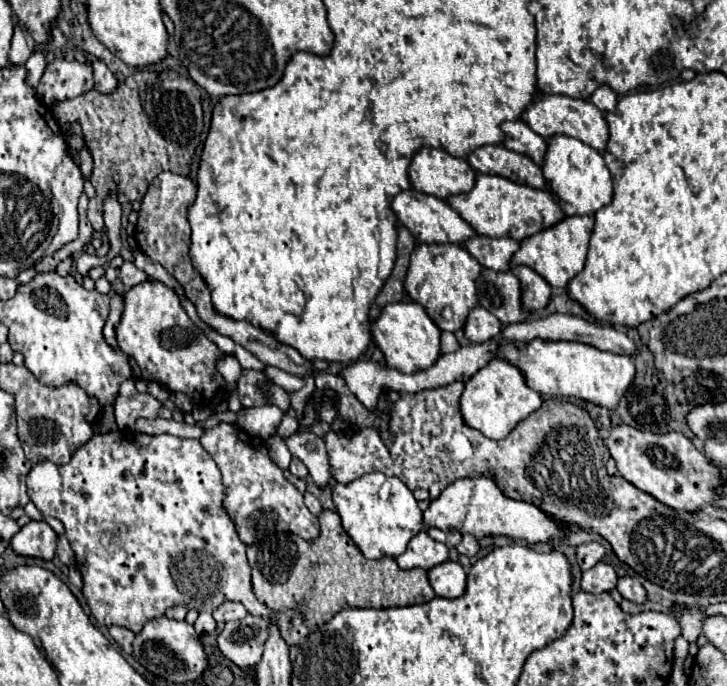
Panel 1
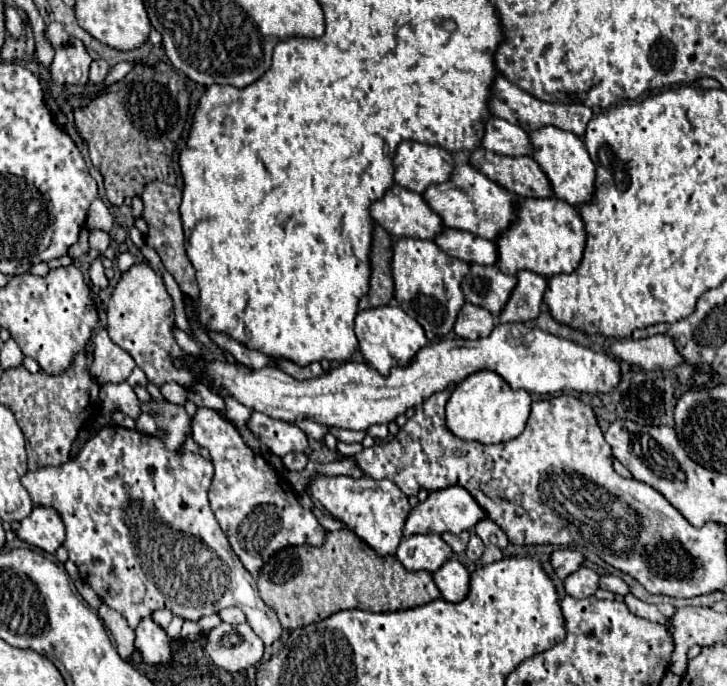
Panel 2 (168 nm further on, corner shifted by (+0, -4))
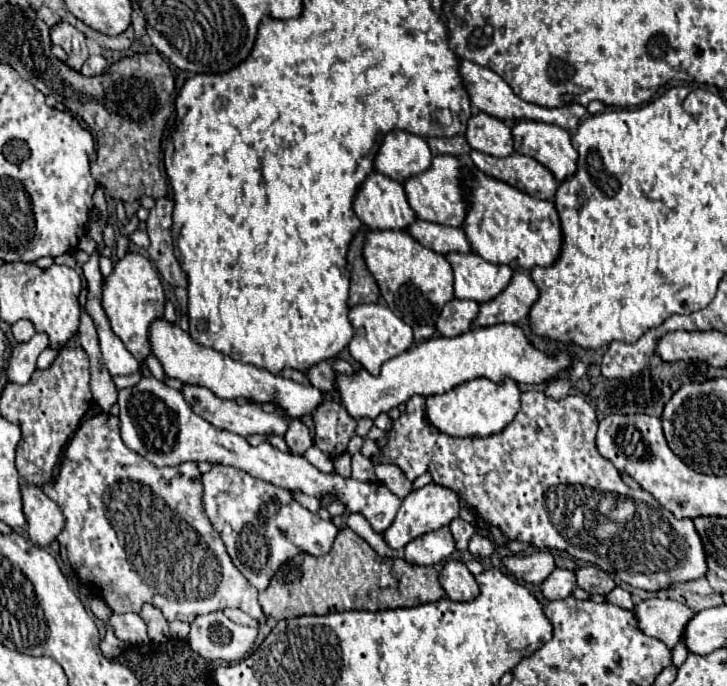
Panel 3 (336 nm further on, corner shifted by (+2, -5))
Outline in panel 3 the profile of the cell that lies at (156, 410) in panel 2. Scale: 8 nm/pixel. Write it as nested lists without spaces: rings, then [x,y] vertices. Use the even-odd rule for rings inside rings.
[[[154,376],[142,378],[136,386],[120,390],[118,406],[124,444],[154,462],[156,466],[178,466],[188,460],[230,464],[290,492],[304,492],[318,500],[322,500],[324,496],[334,496],[336,502],[346,506],[348,514],[362,514],[370,522],[372,530],[378,534],[384,534],[388,530],[388,526],[396,518],[398,506],[402,504],[402,500],[378,480],[360,482],[354,478],[344,478],[340,474],[324,474],[306,458],[284,454],[270,442],[262,442],[260,446],[252,448],[246,438],[214,428],[210,422],[194,414],[178,390],[166,386],[164,382],[158,382]]]

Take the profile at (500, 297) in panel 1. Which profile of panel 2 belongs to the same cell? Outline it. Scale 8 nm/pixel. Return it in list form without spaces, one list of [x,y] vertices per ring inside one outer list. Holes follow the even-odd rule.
[[[470,263],[470,271],[460,283],[466,301],[488,309],[494,317],[500,313],[500,309],[504,309],[504,301],[508,301],[514,285],[514,275],[498,271],[496,265],[476,263]]]

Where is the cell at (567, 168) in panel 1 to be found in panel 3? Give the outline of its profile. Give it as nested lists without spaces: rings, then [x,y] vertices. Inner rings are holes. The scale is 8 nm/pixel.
[[[520,120],[514,124],[512,134],[514,150],[544,164],[558,182],[564,182],[576,174],[578,152],[564,128],[546,122]]]

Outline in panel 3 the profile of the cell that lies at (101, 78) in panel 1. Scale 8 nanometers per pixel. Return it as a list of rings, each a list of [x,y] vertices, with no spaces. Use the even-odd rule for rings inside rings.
[[[90,56],[86,62],[84,62],[84,66],[82,66],[82,74],[84,76],[96,76],[96,74],[102,74],[104,72],[104,68],[106,68],[106,58],[104,56]]]

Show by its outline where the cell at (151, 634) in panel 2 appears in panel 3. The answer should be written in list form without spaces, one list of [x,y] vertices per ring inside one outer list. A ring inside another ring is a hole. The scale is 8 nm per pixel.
[[[112,614],[112,626],[118,638],[122,638],[128,644],[148,644],[148,628],[140,614]]]

